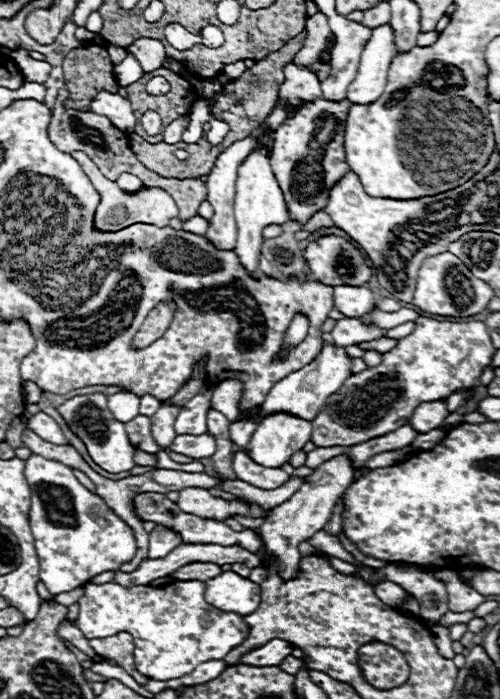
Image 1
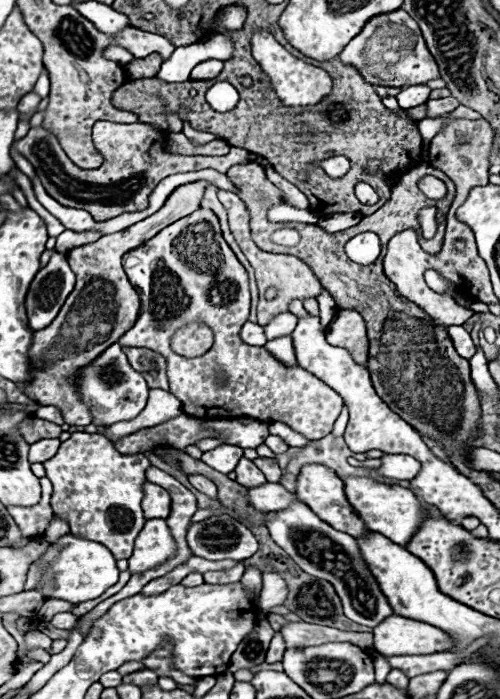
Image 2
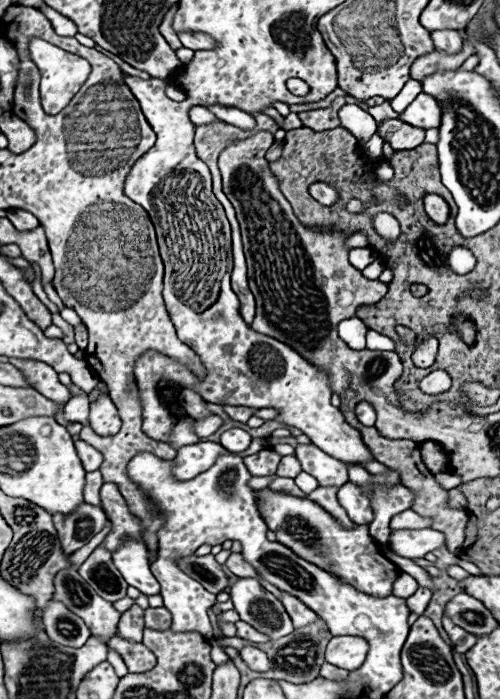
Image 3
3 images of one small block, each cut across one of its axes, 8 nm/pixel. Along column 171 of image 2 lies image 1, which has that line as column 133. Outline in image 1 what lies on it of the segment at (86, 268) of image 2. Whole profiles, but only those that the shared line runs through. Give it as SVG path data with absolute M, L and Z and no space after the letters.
M72 152L70 156L80 164L80 168L84 170L88 180L92 182L92 186L100 194L100 204L96 206L96 216L94 216L94 224L96 224L94 228L98 228L102 232L118 232L118 230L124 230L126 226L132 226L132 224L138 224L138 222L164 228L164 226L168 226L168 222L172 218L178 216L178 206L168 192L164 192L160 188L152 188L152 190L142 188L136 194L126 194L118 188L116 182L112 182L112 180L108 180L100 174L100 170L92 164L92 160L84 152Z

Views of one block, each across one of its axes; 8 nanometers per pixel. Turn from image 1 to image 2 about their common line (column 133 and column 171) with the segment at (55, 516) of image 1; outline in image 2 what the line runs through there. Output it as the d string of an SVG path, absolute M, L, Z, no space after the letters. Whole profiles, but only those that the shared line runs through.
M150 518L146 520L142 532L136 536L134 552L128 558L130 574L142 574L148 572L168 558L172 558L178 550L178 544L162 518Z

